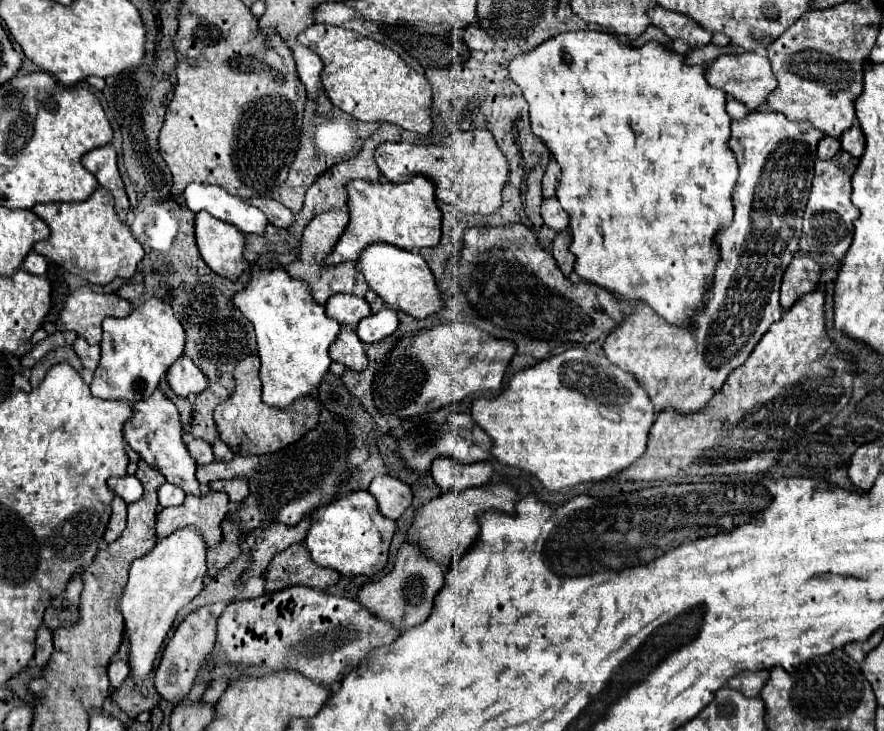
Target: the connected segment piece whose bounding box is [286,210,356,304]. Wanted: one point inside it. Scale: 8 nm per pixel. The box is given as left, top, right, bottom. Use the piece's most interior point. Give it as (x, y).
(320, 236)

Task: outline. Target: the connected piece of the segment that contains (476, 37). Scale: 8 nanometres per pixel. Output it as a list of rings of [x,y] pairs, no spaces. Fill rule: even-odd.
[[[478,24],[468,26],[468,28],[462,32],[462,36],[464,36],[464,42],[468,44],[470,50],[488,52],[488,50],[494,48],[494,40],[492,40],[492,38],[478,26]]]

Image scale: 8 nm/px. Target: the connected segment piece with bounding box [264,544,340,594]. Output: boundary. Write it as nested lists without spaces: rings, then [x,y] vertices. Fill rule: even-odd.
[[[292,544],[288,550],[278,552],[266,568],[266,592],[278,592],[290,586],[310,586],[326,590],[340,580],[332,568],[320,568],[312,562],[304,544]]]

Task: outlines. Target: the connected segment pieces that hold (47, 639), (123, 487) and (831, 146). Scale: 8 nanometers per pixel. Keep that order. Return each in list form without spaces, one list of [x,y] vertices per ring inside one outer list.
[[[40,626],[38,628],[38,638],[36,638],[36,654],[34,660],[38,666],[44,666],[52,654],[52,630],[48,626]]]
[[[122,476],[122,478],[110,478],[108,488],[120,496],[126,504],[136,502],[142,498],[142,484],[138,482],[136,476]]]
[[[824,136],[818,144],[818,158],[822,160],[832,160],[836,154],[840,152],[840,142],[838,138],[832,138],[832,136]]]

